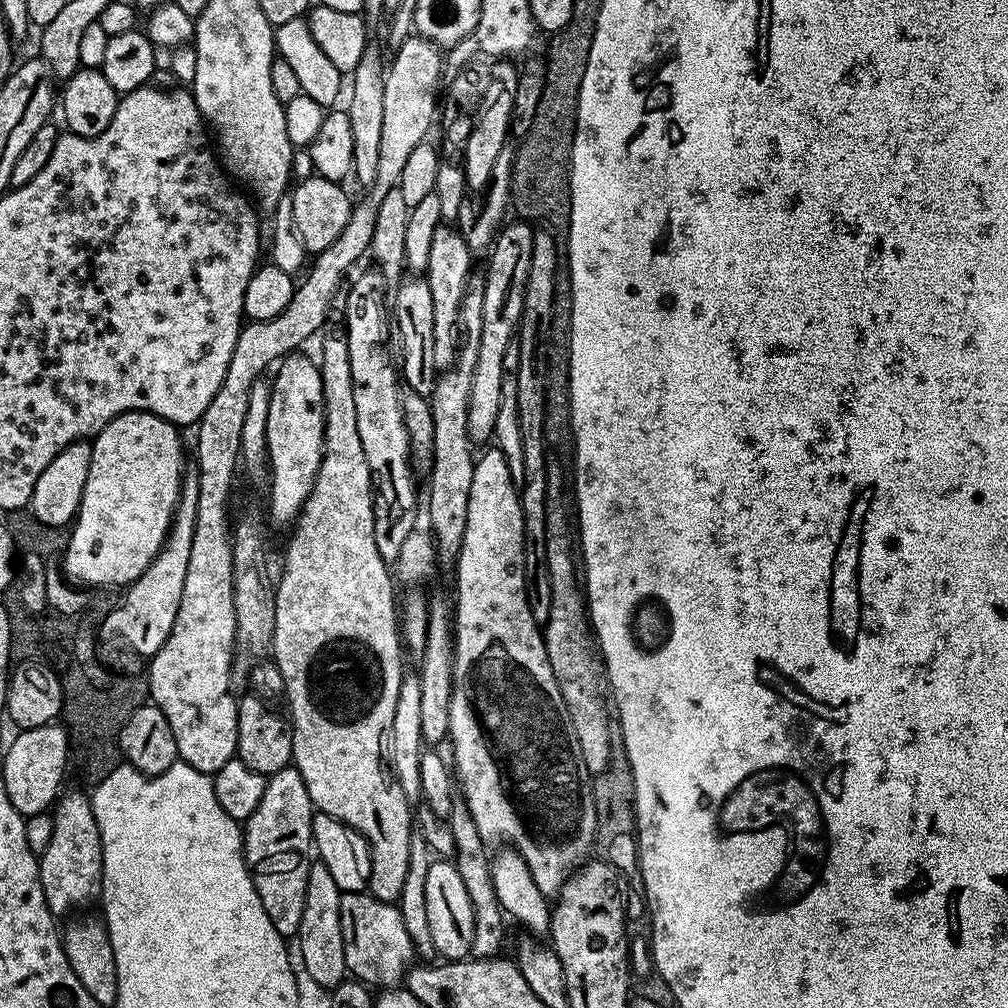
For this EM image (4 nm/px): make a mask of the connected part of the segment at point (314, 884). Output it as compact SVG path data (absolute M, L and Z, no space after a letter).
M319 862L309 863L306 878L306 906L302 910L298 941L302 946L306 970L318 982L321 990L338 987L346 979L348 972L342 942L342 922L340 921L341 895L338 882L334 882L330 870L326 870L326 866Z

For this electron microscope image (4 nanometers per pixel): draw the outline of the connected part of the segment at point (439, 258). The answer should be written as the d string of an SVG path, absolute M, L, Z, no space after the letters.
M441 226L434 230L426 279L430 286L430 299L434 301L434 366L438 370L451 369L456 361L456 350L460 342L460 303L473 271L472 260L473 252L455 227Z

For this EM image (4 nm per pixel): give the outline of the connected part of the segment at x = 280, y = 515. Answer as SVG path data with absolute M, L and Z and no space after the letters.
M289 354L279 361L275 369L276 377L271 377L270 414L266 414L266 442L268 443L268 467L270 469L270 487L266 495L266 512L272 515L276 524L291 525L299 516L306 498L316 481L316 475L324 453L324 395L320 365L315 359L304 354Z

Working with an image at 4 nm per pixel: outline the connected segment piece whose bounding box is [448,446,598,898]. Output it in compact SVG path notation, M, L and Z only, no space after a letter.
M488 446L483 449L484 452L475 457L476 465L474 466L474 482L470 482L470 502L466 510L466 534L462 538L462 546L460 547L460 557L456 563L456 578L454 587L456 587L456 604L454 600L454 651L452 654L452 693L450 694L450 726L448 727L448 740L452 744L452 756L450 755L451 763L454 765L454 776L458 781L458 792L462 797L462 803L465 808L470 810L470 814L474 818L474 826L478 826L478 834L484 840L485 845L493 846L511 846L515 848L516 853L526 862L526 866L530 868L530 874L534 876L534 882L538 882L538 890L542 890L542 894L549 898L555 897L560 891L569 876L589 859L588 851L592 848L592 839L597 839L598 829L596 827L596 804L592 801L592 780L586 762L582 762L582 750L578 750L578 738L574 738L574 730L570 726L570 718L566 714L566 706L562 702L562 694L558 690L558 682L554 678L554 670L550 666L550 658L546 654L546 646L544 645L544 634L541 625L536 623L534 614L530 614L530 606L526 602L526 586L524 585L524 523L522 522L522 506L520 505L520 493L518 486L513 483L510 478L510 468L506 466L506 458L502 458L499 448Z

